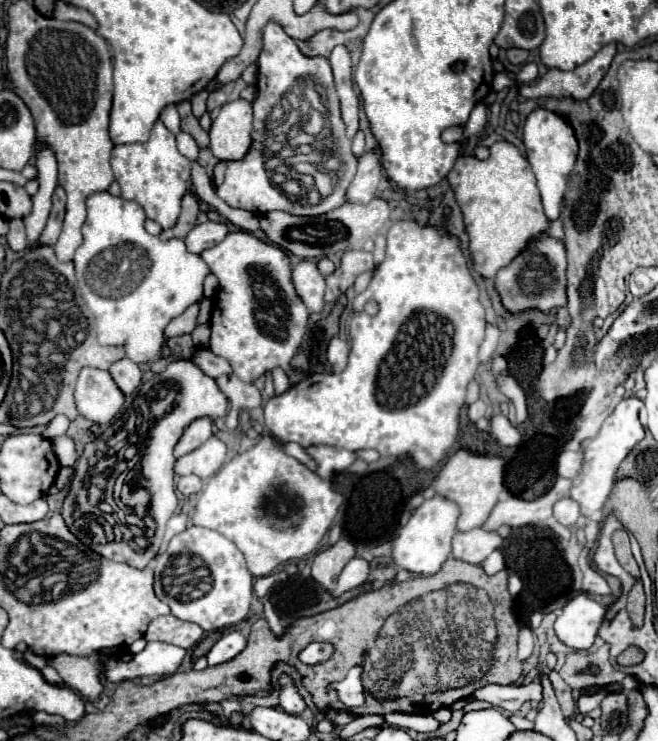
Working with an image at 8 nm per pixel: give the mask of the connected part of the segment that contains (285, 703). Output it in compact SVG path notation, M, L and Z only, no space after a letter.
M283 690L279 696L281 708L289 714L301 714L305 710L305 702L295 694L295 690Z

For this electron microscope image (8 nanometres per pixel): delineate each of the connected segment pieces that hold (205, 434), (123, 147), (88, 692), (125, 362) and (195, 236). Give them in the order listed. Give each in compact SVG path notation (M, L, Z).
M197 418L197 420L193 420L185 428L183 436L179 438L179 442L175 446L175 456L181 456L181 454L187 454L187 452L195 450L197 446L201 446L211 436L213 436L213 420L211 418Z
M161 120L155 122L151 136L145 144L119 144L111 152L111 168L115 180L121 186L121 198L135 200L143 206L145 216L161 224L163 228L171 228L177 222L181 198L193 190L191 182L191 160L179 154L175 146L175 136L163 126Z
M57 654L47 660L49 666L57 670L63 682L83 694L87 700L99 700L101 696L101 672L99 672L99 656L93 654L89 658L73 658L71 654Z
M129 358L117 360L109 368L109 374L113 376L113 380L117 382L117 386L121 388L123 394L131 394L139 386L139 382L141 382L141 368L133 360L129 360Z
M207 220L205 224L195 224L193 230L185 238L187 250L195 252L195 254L201 254L201 250L221 242L227 236L227 232L229 232L229 228L227 228L225 222Z

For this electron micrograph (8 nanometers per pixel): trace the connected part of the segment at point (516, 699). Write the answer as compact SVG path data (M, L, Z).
M535 680L531 684L521 684L521 686L515 686L515 684L509 684L509 686L487 684L479 690L475 690L471 694L471 698L489 702L493 708L501 708L501 710L513 714L529 700L541 702L541 684L539 684L539 680Z

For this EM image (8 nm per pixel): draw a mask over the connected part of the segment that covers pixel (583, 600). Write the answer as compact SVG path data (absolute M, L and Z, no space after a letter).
M587 594L575 596L555 620L557 638L573 650L589 650L605 618L605 608Z

